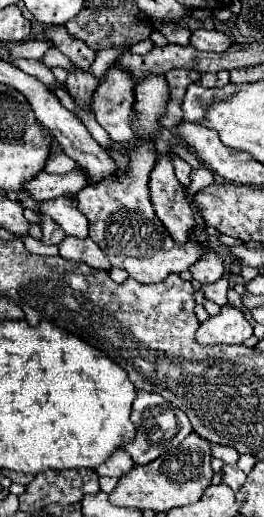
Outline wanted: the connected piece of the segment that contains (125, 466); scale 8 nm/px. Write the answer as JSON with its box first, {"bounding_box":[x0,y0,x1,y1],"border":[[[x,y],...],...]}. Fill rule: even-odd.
{"bounding_box":[96,450,134,478],"border":[[[126,450],[116,452],[114,456],[110,456],[110,460],[106,460],[106,464],[100,464],[96,468],[98,476],[114,476],[114,478],[122,478],[126,476],[130,470],[134,468],[134,462],[130,460]]]}

